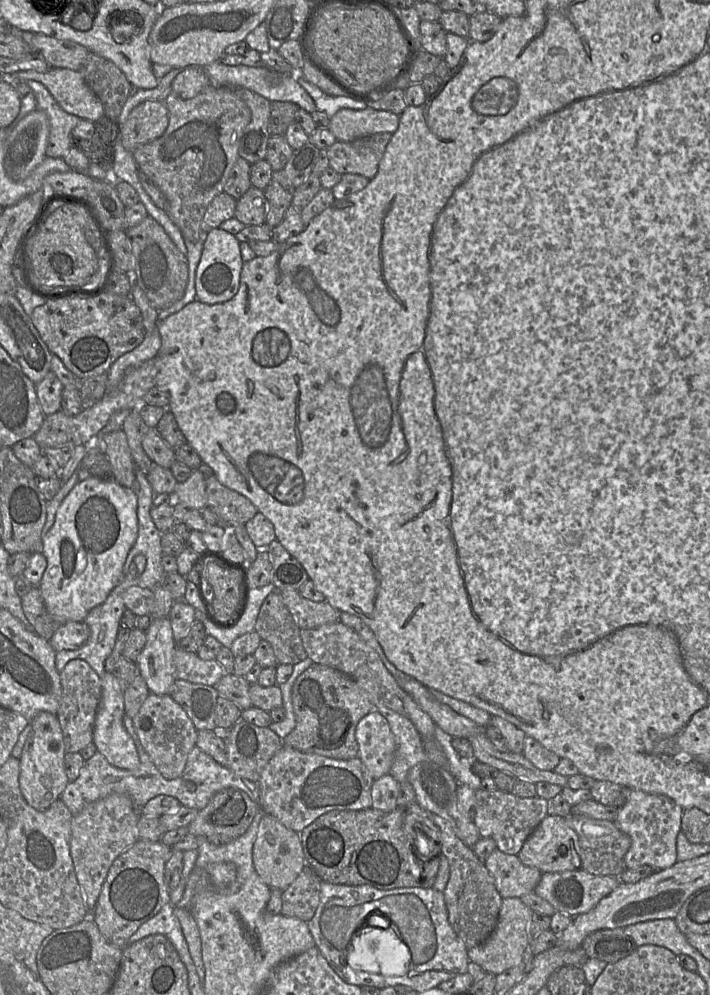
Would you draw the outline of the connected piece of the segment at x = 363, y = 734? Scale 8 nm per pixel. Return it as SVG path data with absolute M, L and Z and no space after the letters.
M373 709L358 722L355 736L359 745L358 757L370 776L376 780L389 774L396 744L385 717Z

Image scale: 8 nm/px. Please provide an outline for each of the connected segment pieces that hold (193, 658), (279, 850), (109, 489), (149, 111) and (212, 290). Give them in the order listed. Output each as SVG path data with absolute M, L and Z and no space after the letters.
M179 647L174 653L175 678L196 684L215 686L225 675L225 670L215 659L203 660L197 653Z
M264 814L253 846L253 865L261 880L271 889L287 889L306 865L299 833L286 828L272 815Z
M90 477L78 481L64 498L52 528L42 538L42 554L47 559L47 567L39 583L46 609L58 622L84 622L88 613L102 604L119 584L125 560L138 536L137 510L137 494L114 479Z
M146 100L131 110L119 129L120 140L126 150L133 152L163 135L168 122L169 111L164 101Z
M214 228L205 234L202 255L196 269L197 300L206 304L216 304L233 298L239 290L243 264L240 241L234 234L221 228Z

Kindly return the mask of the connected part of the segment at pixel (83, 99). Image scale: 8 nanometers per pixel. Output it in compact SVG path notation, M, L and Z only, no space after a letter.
M50 68L44 73L24 71L2 74L2 81L28 80L42 83L67 113L92 122L105 115L101 101L88 87L79 71Z

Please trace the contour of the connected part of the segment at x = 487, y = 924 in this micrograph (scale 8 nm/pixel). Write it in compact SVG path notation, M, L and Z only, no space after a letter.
M431 814L431 817L421 816L421 826L425 826L425 832L435 844L439 841L440 855L447 858L450 868L450 878L444 890L444 898L448 911L448 921L458 937L464 942L467 949L482 944L493 932L496 927L499 912L502 906L503 898L499 894L495 880L490 874L483 862L475 855L472 848L468 847L461 839L459 839L451 828L450 824L443 818Z

